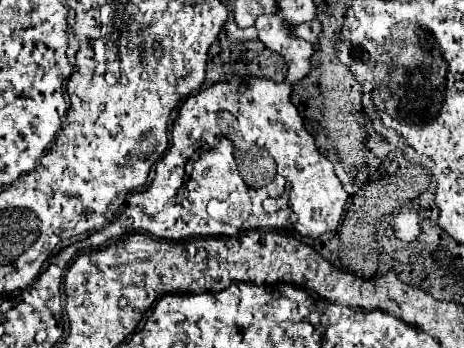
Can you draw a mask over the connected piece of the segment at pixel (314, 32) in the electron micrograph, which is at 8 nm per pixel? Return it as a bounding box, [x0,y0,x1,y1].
[291,21,321,43]

